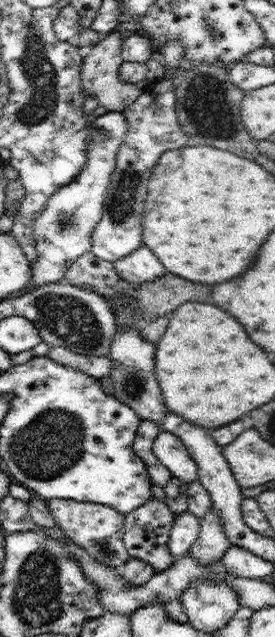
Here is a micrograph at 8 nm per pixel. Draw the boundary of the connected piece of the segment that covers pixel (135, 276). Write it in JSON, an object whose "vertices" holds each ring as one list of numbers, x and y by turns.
{"vertices":[[144,244,140,248,136,248,132,254,114,261,114,266,116,271,125,280,128,280,135,290,144,282,151,282,166,272,164,266,154,256,154,252,148,250]]}

